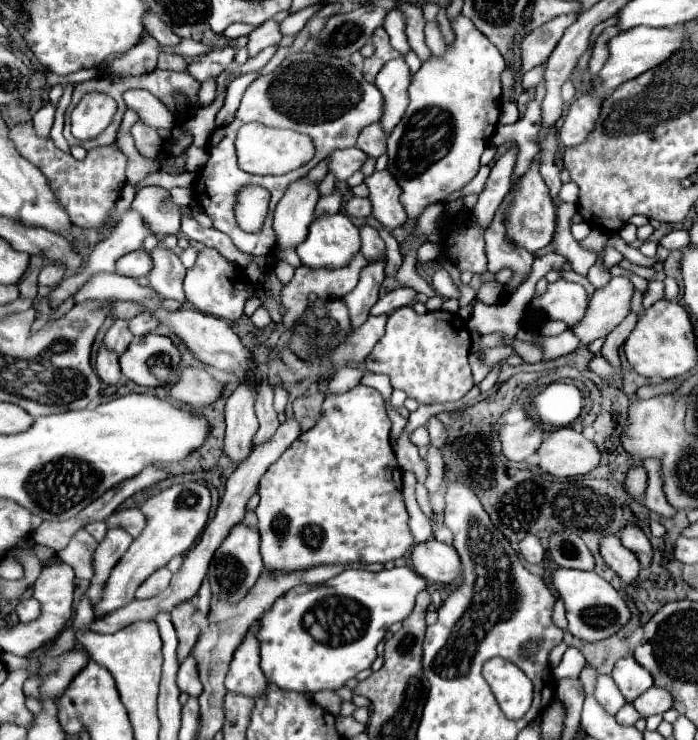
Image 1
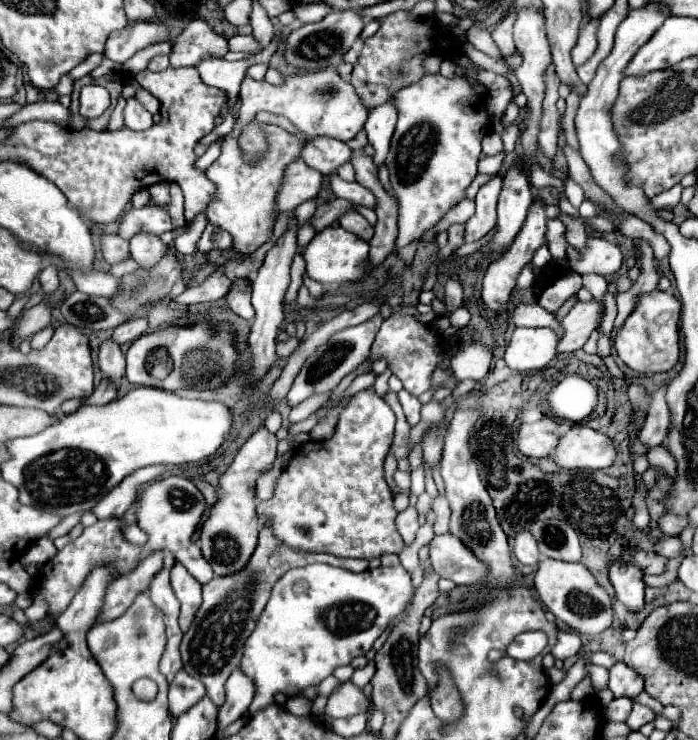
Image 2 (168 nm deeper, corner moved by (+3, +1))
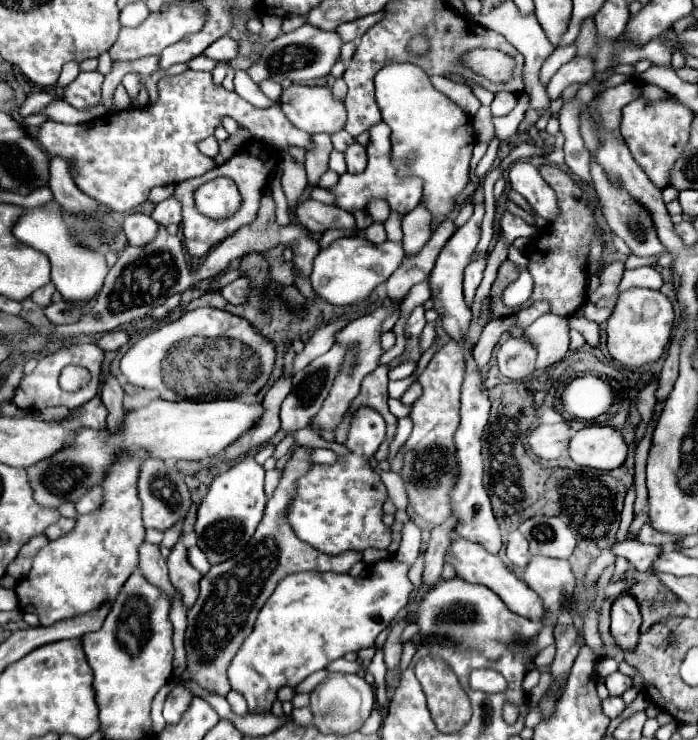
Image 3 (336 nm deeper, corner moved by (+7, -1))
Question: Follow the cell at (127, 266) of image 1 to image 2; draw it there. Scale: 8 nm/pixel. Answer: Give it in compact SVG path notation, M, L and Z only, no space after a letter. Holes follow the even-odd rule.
M102 234L102 254L110 266L128 260L130 258L128 240L120 238L118 234Z

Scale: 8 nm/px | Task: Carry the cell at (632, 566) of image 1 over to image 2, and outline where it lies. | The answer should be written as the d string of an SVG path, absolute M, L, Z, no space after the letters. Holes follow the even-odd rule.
M612 560L610 562L610 582L616 590L616 598L632 612L644 606L644 574L634 562Z

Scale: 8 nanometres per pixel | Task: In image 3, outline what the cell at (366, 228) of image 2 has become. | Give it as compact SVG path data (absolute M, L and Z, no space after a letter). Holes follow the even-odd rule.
M308 198L306 202L300 202L294 208L294 218L296 222L304 224L304 228L314 232L324 232L328 228L356 228L352 214L328 204L316 202L312 198Z

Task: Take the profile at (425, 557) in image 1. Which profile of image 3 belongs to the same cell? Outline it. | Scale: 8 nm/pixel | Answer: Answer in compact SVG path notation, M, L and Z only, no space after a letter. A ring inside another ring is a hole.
M454 540L448 554L446 554L446 562L450 562L454 566L458 578L462 578L466 582L472 582L472 584L484 584L490 590L494 590L512 612L516 612L516 614L520 614L524 618L532 618L532 620L542 620L544 618L546 610L544 610L538 594L534 590L530 590L526 582L518 580L512 574L512 570L506 568L504 562L498 556L486 552L480 544L468 542L468 540Z

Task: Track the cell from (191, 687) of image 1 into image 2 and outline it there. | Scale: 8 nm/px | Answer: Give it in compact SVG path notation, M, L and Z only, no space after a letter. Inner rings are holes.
M180 670L174 678L174 682L170 684L170 692L168 692L168 702L170 702L170 714L178 716L182 712L186 712L192 704L196 704L196 700L200 700L206 694L204 684L200 684L200 680L188 676L184 670Z

